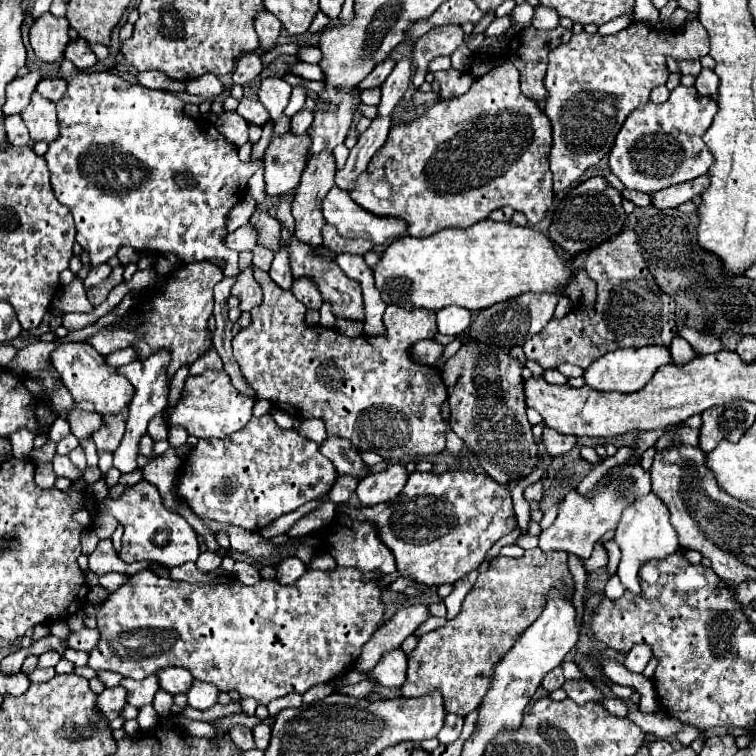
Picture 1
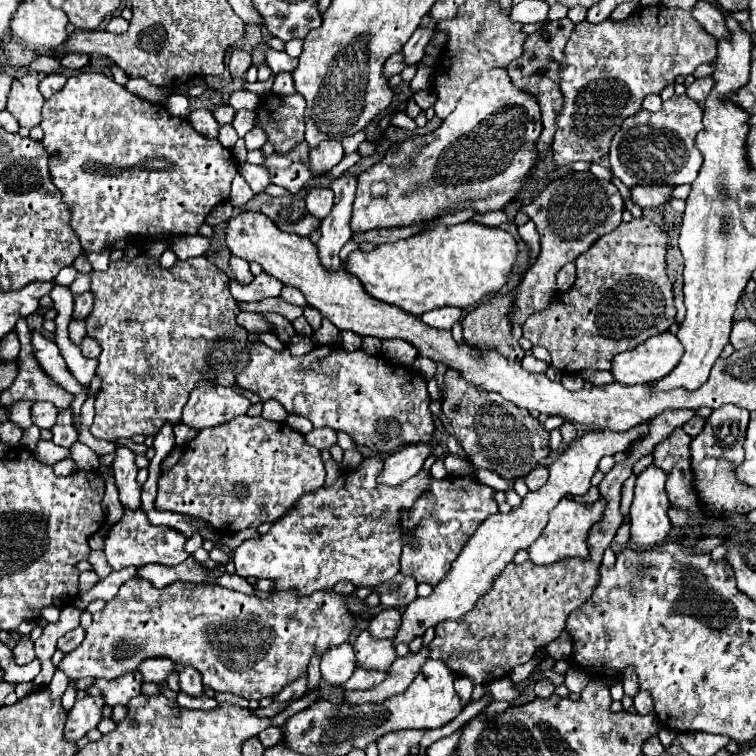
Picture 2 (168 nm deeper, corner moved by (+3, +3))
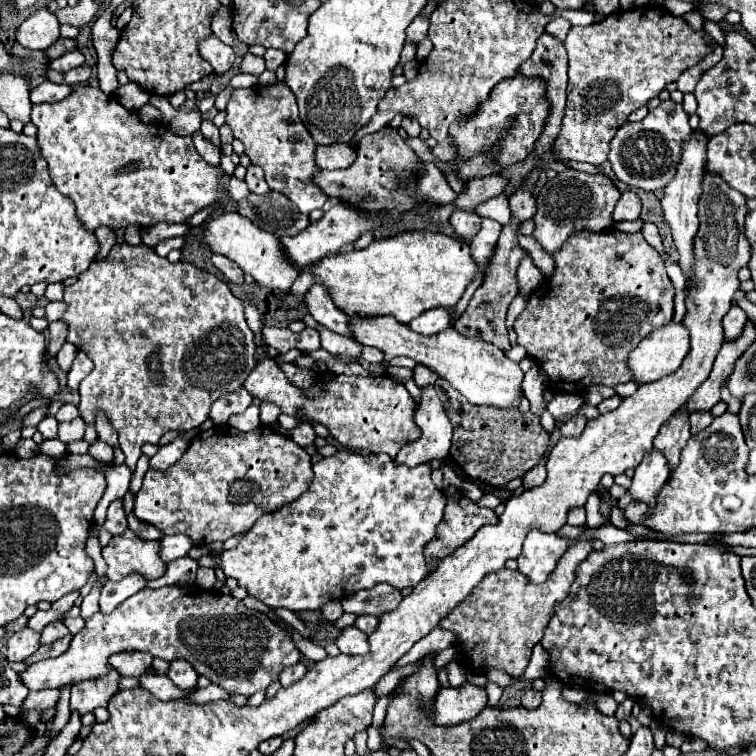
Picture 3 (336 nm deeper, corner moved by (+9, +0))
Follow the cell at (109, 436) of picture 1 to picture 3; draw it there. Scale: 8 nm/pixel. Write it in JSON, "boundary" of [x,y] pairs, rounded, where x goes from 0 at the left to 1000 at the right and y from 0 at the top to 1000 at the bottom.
{"boundary":[[[151,324],[146,337],[138,343],[127,343],[106,366],[98,377],[85,382],[85,401],[90,403],[87,414],[82,417],[82,425],[90,430],[90,446],[87,451],[93,451],[95,456],[101,456],[106,464],[111,464],[122,478],[124,478],[124,491],[108,504],[106,509],[106,552],[124,562],[124,546],[132,541],[140,546],[140,552],[146,554],[146,560],[151,562],[151,567],[156,570],[156,583],[159,583],[159,594],[164,599],[165,614],[177,624],[181,608],[187,603],[187,591],[190,586],[209,586],[212,578],[222,570],[249,570],[249,567],[259,567],[265,560],[270,560],[275,554],[275,544],[278,536],[299,520],[312,517],[315,512],[320,512],[320,507],[325,504],[325,499],[331,496],[333,485],[339,485],[336,478],[336,440],[331,438],[325,419],[323,419],[323,401],[307,390],[307,385],[302,382],[302,377],[296,372],[291,372],[288,366],[283,366],[280,361],[272,361],[262,353],[257,353],[254,348],[225,348],[217,340],[209,340],[204,329],[193,327],[193,324]]]}

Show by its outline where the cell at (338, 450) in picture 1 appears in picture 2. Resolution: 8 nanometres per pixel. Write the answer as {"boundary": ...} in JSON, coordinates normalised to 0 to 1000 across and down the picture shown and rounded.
{"boundary":[[[415,566],[402,579],[410,590],[415,590],[421,595],[437,595],[444,587],[444,571],[437,566]]]}

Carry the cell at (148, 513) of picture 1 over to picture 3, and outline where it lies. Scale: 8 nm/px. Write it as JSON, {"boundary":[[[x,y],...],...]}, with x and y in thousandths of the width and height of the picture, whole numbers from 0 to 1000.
{"boundary":[[[172,700],[164,708],[153,708],[135,726],[135,737],[143,747],[143,766],[161,769],[172,758],[185,758],[190,766],[209,766],[220,755],[209,734],[209,716],[188,716]]]}

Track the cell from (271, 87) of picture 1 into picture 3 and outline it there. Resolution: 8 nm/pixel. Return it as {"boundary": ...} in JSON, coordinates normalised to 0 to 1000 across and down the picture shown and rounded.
{"boundary":[[[325,70],[325,75],[320,78],[320,86],[317,86],[320,97],[333,97],[333,99],[347,99],[349,97],[349,75],[336,75],[331,70]]]}

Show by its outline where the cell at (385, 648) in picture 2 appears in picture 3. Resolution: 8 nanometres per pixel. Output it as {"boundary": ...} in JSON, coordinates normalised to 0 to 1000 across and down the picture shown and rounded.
{"boundary":[[[468,827],[455,829],[450,843],[444,845],[444,856],[458,866],[484,866],[487,864],[487,843]]]}

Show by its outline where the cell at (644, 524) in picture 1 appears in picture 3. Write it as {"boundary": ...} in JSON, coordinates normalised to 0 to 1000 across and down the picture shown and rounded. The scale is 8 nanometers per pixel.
{"boundary":[[[862,594],[857,602],[852,602],[849,612],[839,623],[836,644],[833,644],[836,660],[852,663],[862,671],[870,649],[878,644],[884,631],[886,631],[884,610],[878,607],[878,602],[873,602],[873,597]]]}

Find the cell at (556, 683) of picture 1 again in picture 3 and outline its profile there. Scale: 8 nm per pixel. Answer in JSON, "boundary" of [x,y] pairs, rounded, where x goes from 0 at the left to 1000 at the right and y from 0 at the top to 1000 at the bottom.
{"boundary":[[[698,911],[698,914],[690,919],[690,935],[693,935],[693,938],[709,938],[712,933],[714,933],[714,914]]]}

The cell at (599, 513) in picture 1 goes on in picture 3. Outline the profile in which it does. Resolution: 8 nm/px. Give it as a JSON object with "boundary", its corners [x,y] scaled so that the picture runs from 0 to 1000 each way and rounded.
{"boundary":[[[701,702],[693,713],[690,731],[683,739],[685,755],[698,763],[701,771],[720,771],[733,755],[738,739],[751,726],[754,716],[738,710],[735,705],[720,708],[714,702]]]}

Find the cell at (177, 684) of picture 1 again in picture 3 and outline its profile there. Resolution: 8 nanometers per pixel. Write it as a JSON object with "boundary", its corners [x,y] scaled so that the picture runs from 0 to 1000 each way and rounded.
{"boundary":[[[161,861],[159,866],[146,866],[143,877],[167,896],[185,896],[201,880],[201,866],[185,861]]]}

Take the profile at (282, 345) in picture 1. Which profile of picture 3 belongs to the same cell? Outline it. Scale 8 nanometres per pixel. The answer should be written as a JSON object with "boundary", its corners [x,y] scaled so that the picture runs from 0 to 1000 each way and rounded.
{"boundary":[[[352,472],[347,480],[341,480],[336,485],[336,491],[328,496],[328,501],[323,504],[323,512],[328,515],[328,520],[333,525],[341,525],[344,530],[360,530],[365,533],[373,546],[381,549],[392,549],[394,541],[399,541],[407,554],[426,560],[437,575],[455,591],[463,594],[474,594],[474,597],[487,597],[487,599],[511,599],[519,607],[524,604],[524,599],[537,589],[545,586],[556,578],[556,567],[548,560],[548,536],[550,530],[542,525],[542,520],[537,517],[537,512],[532,507],[524,507],[519,499],[513,496],[503,496],[503,499],[460,499],[460,496],[439,496],[439,501],[434,501],[431,496],[421,496],[418,507],[407,515],[394,515],[389,512],[378,496],[373,493],[373,488],[362,480],[362,475]]]}

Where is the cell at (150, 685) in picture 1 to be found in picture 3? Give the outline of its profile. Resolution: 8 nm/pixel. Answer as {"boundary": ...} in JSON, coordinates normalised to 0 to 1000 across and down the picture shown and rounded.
{"boundary":[[[143,882],[143,893],[132,898],[116,898],[95,906],[93,938],[103,940],[106,946],[124,940],[127,935],[140,935],[143,925],[156,914],[156,888]]]}

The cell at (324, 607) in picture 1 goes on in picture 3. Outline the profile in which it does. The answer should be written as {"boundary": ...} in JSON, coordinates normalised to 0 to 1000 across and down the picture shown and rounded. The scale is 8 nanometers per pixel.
{"boundary":[[[259,774],[188,779],[169,790],[146,813],[124,811],[111,832],[95,843],[90,861],[74,872],[61,872],[40,880],[26,890],[26,901],[40,914],[77,911],[87,903],[127,898],[143,890],[143,869],[161,861],[196,861],[220,874],[246,872],[280,903],[304,917],[336,919],[368,898],[376,882],[397,874],[397,861],[389,856],[384,837],[370,832],[352,813],[323,803],[320,795],[299,784],[270,782]]]}

